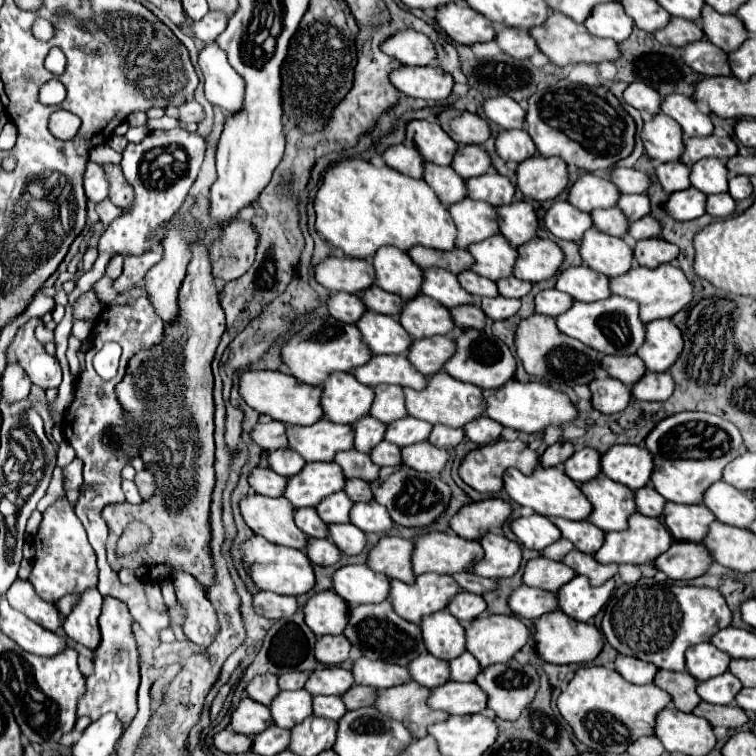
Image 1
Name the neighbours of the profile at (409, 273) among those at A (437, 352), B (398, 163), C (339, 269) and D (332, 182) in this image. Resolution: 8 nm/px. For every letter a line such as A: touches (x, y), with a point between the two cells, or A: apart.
A: apart
B: apart
C: touches (374, 270)
D: touches (389, 245)

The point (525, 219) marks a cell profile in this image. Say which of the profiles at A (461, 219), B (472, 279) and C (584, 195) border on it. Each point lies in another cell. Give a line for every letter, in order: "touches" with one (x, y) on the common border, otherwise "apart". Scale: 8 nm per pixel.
A: touches (496, 220)
B: apart
C: apart

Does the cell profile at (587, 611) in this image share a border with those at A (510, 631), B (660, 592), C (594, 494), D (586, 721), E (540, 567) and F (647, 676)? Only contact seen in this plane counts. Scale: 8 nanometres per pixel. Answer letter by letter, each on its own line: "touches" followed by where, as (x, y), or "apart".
A: apart
B: touches (609, 596)
C: apart
D: apart
E: touches (565, 582)
F: apart

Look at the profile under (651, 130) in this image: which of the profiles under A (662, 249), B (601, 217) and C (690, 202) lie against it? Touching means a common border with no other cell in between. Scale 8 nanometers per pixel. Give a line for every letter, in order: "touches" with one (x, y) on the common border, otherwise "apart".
A: apart
B: apart
C: apart

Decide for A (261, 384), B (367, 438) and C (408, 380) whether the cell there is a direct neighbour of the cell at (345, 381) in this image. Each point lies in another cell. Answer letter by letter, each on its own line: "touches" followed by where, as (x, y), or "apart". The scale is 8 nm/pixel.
A: touches (320, 403)
B: touches (360, 417)
C: touches (360, 382)

